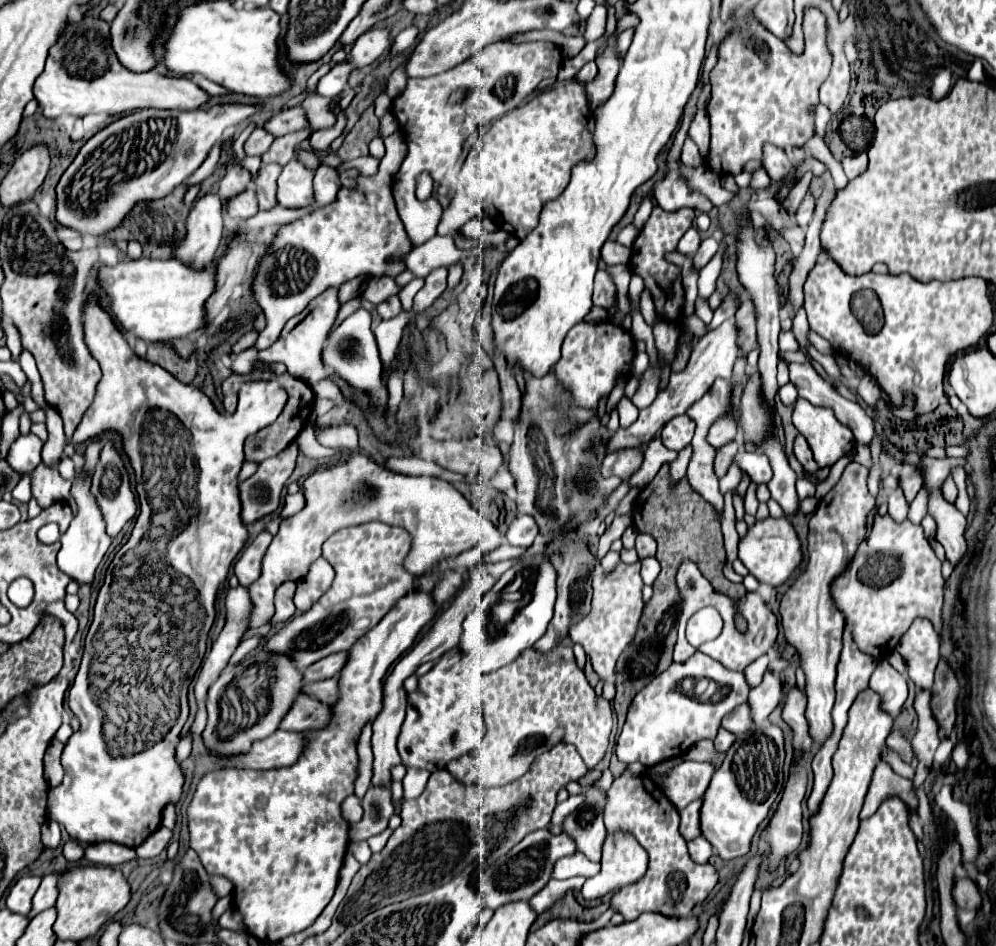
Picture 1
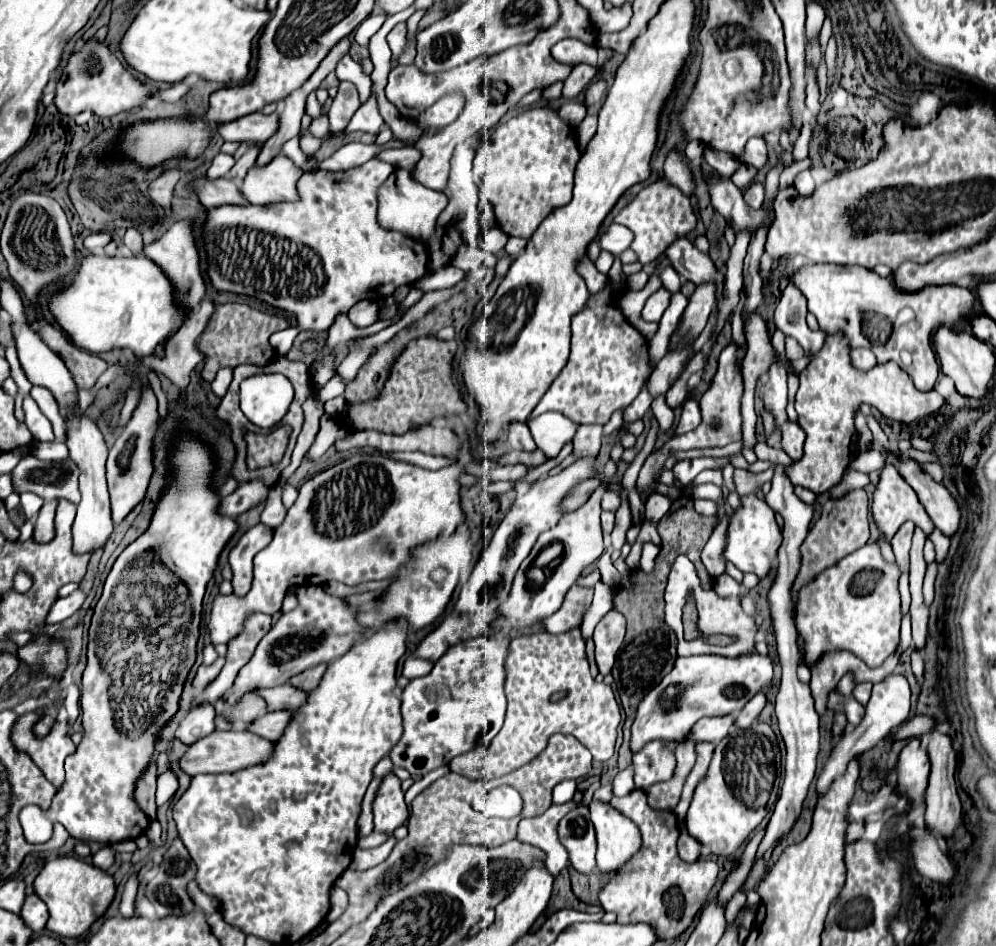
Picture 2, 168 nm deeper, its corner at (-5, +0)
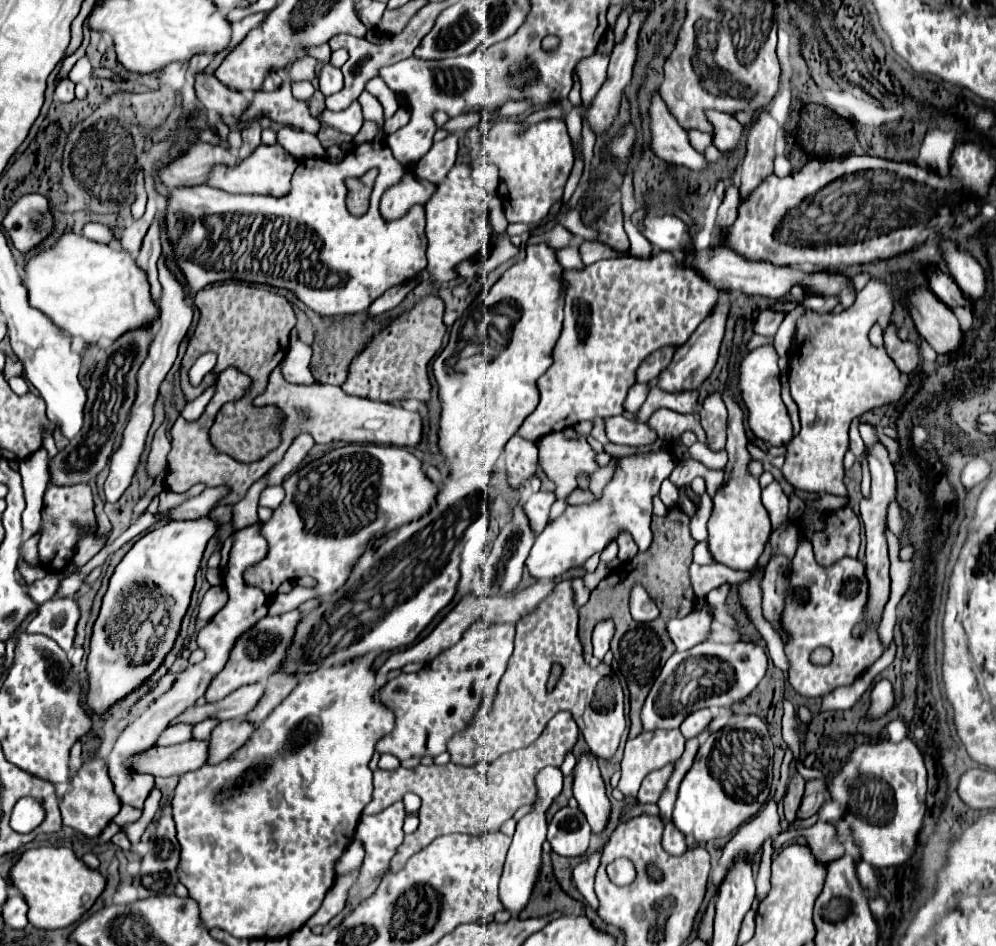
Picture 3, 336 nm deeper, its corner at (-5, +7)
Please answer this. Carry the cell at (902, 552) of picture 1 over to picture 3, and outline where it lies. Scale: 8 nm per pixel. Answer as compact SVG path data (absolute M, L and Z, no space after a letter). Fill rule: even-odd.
M799 540L797 554L793 558L793 572L789 576L789 596L785 598L785 608L781 614L781 626L787 632L785 656L789 660L789 682L801 696L821 698L837 686L853 684L853 680L883 654L875 628L871 628L863 638L851 636L851 630L863 618L863 608L867 604L867 578L863 570L863 562L855 558L841 558L833 566L821 568L813 558L809 540ZM819 646L833 650L833 658L825 666L813 666L809 660L811 652Z

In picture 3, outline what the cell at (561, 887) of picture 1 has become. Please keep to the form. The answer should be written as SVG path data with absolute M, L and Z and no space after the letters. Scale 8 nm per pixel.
M567 806L553 816L547 832L547 842L559 856L581 856L589 848L589 836L591 828L585 820L585 814L579 808Z

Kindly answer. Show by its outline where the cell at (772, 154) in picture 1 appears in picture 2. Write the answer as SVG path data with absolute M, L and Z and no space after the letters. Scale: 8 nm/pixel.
M753 137L749 139L747 147L745 147L745 155L743 161L747 165L753 165L757 169L763 169L769 163L769 153L767 153L767 143L761 137Z

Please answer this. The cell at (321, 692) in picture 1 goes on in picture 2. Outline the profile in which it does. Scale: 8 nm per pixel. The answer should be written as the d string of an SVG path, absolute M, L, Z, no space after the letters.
M279 685L279 687L273 687L273 689L263 689L261 695L265 697L267 705L269 705L269 711L275 711L275 709L295 709L295 707L301 707L301 703L305 703L307 699L307 691L301 691L299 687L293 687L293 685Z

